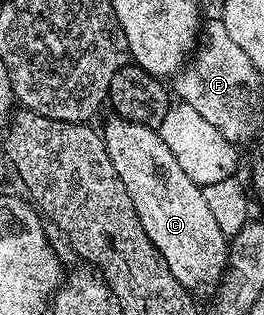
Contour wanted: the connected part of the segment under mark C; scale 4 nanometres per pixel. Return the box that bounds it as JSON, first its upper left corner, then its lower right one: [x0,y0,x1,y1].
[100,115,228,295]

